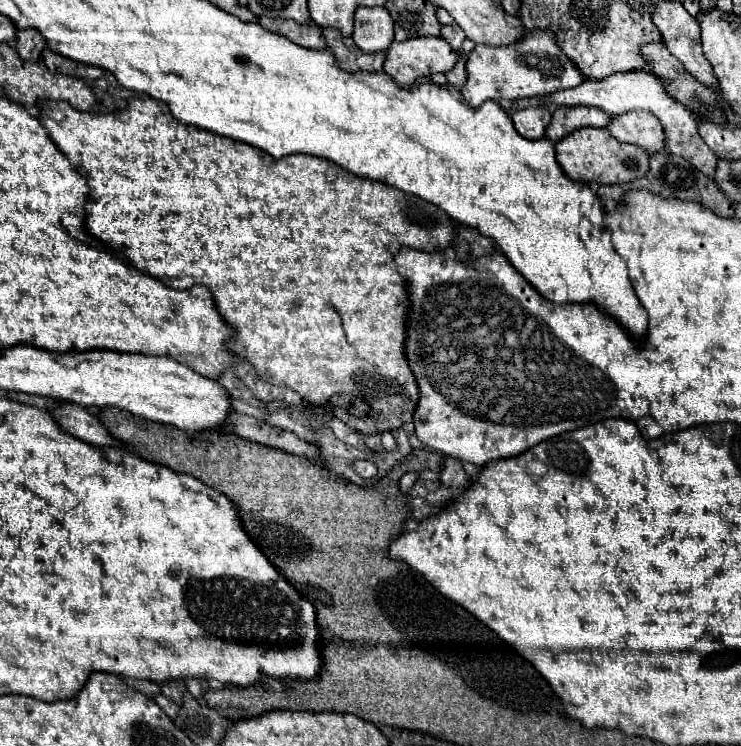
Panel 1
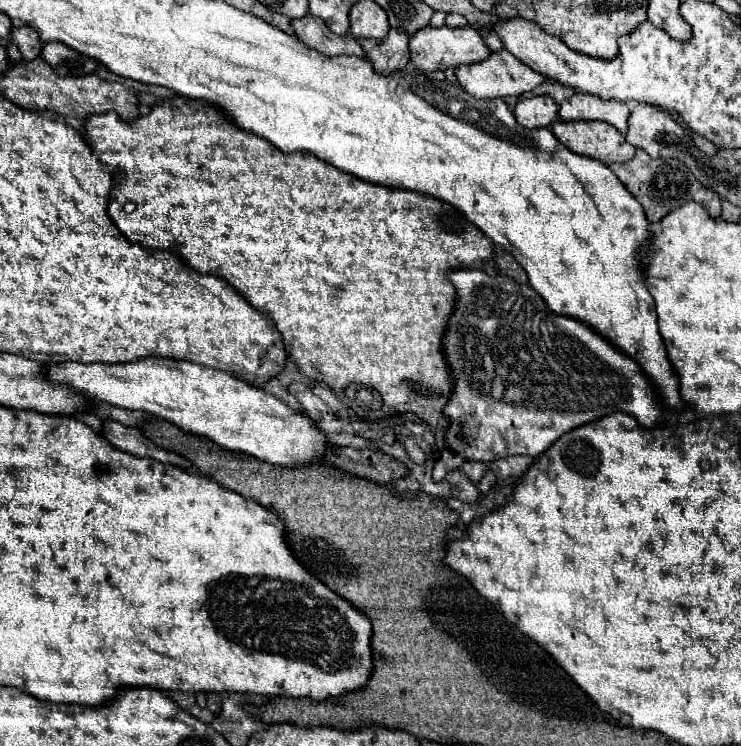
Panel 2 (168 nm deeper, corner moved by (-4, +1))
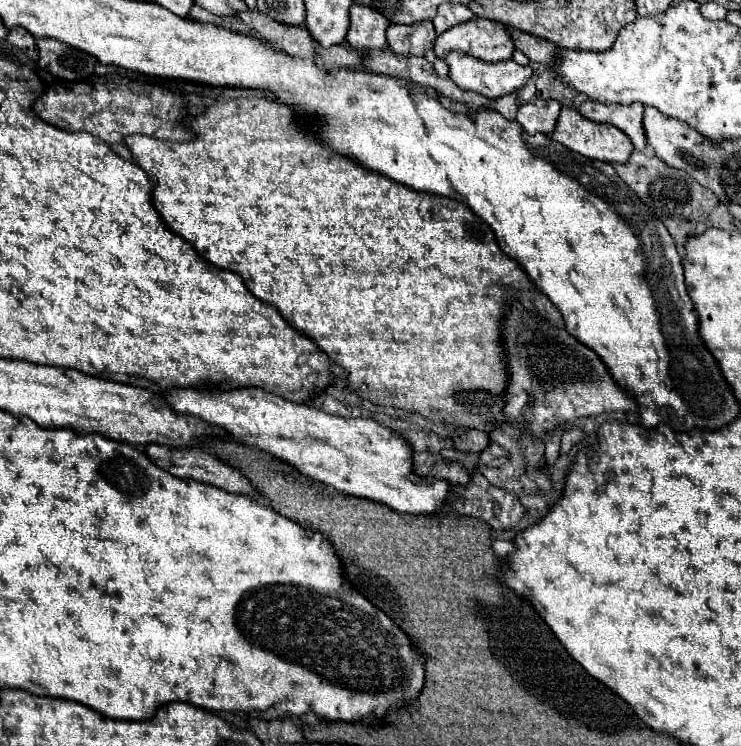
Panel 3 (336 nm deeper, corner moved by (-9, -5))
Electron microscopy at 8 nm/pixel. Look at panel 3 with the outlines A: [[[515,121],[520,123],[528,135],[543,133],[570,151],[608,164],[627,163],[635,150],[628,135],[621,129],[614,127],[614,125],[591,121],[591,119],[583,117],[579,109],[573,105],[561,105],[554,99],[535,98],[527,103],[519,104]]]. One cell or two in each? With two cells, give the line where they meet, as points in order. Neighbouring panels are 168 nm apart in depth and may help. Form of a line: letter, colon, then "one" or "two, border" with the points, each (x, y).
A: two, border (563, 105), (560, 108), (551, 137)

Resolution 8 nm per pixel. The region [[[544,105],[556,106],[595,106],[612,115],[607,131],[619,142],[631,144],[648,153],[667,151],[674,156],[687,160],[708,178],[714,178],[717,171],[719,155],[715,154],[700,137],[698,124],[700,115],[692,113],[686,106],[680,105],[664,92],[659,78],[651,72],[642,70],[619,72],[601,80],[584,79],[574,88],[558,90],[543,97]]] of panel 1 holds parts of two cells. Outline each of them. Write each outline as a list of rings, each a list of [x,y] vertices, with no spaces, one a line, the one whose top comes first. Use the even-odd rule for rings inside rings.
[[[642,70],[634,72],[619,72],[611,74],[601,80],[584,79],[584,82],[574,88],[558,90],[543,97],[544,105],[556,106],[595,106],[606,110],[612,117],[619,116],[631,110],[645,110],[659,118],[665,133],[665,151],[674,156],[687,160],[697,170],[708,178],[714,178],[717,171],[719,155],[715,154],[700,137],[698,124],[700,115],[692,113],[686,106],[680,105],[672,99],[670,94],[664,92],[659,78],[651,72]]]
[[[631,110],[612,117],[607,131],[619,142],[631,144],[648,153],[665,151],[665,133],[657,116],[645,110]]]

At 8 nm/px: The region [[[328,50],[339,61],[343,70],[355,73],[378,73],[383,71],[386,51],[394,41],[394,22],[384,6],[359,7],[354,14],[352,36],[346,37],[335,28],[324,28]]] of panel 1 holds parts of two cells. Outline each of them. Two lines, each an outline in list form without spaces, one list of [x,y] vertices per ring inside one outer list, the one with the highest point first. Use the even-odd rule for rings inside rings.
[[[384,6],[359,7],[354,14],[352,37],[363,52],[387,51],[394,41],[394,22]]]
[[[324,28],[328,50],[339,61],[343,70],[355,73],[378,73],[383,71],[386,51],[366,53],[360,50],[352,36],[346,37],[335,28]]]

